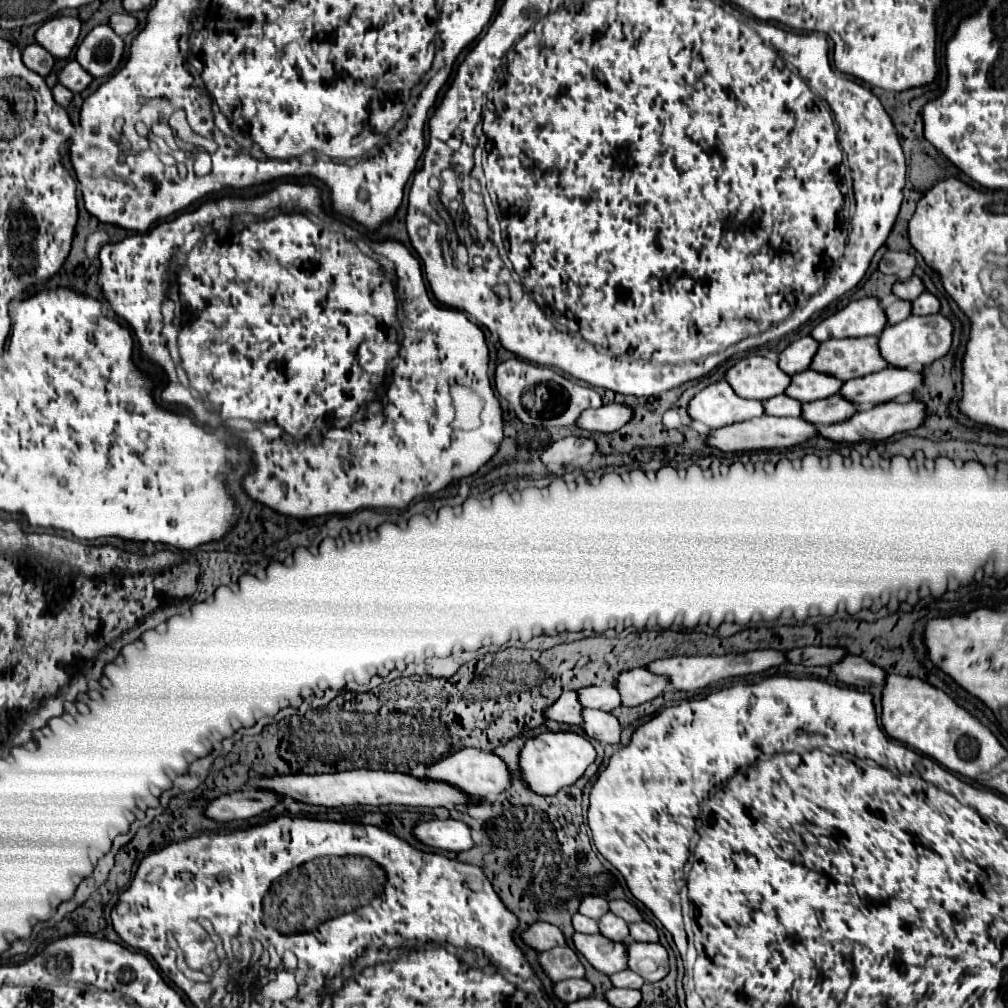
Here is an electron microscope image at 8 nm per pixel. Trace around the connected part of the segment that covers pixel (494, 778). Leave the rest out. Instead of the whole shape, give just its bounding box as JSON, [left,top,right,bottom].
[422,748,510,800]

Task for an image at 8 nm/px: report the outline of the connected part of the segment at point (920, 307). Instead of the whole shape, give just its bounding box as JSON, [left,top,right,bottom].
[912,292,940,316]

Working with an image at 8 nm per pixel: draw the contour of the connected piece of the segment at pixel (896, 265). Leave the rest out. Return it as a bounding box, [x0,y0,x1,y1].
[880,252,916,274]

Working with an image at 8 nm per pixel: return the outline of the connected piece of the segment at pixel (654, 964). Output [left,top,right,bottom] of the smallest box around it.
[626,942,668,982]

